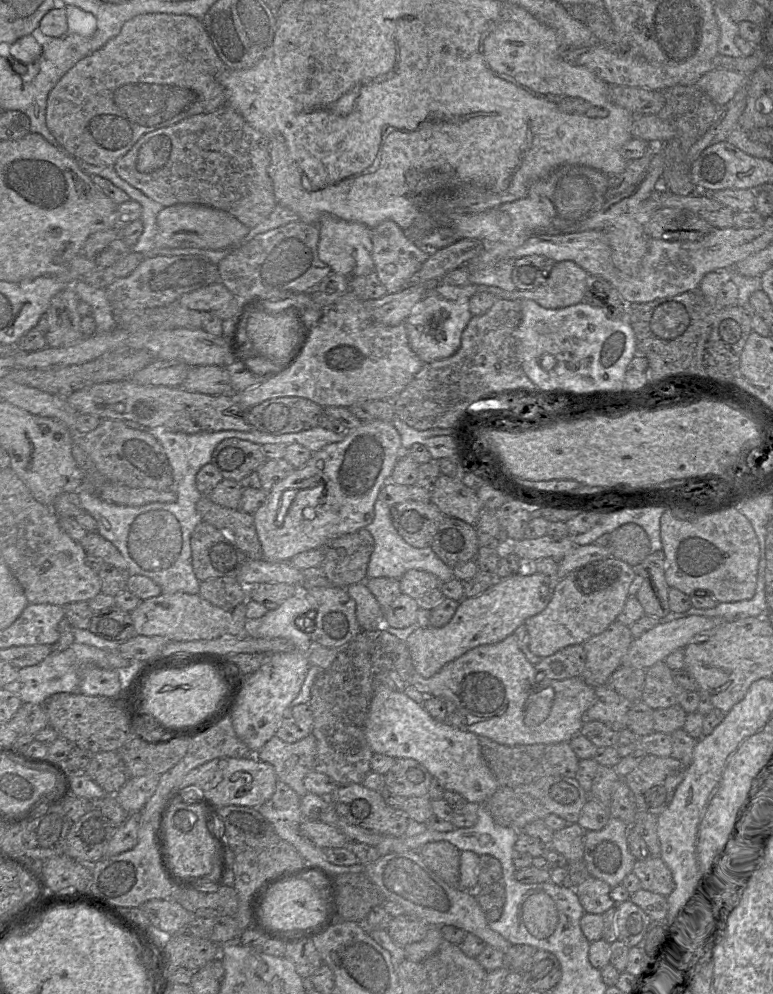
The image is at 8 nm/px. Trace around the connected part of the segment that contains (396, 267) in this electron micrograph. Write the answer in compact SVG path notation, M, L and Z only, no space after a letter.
M385 220L371 230L372 259L375 272L387 293L397 293L408 287L410 278L422 267L429 252L416 245L393 220Z

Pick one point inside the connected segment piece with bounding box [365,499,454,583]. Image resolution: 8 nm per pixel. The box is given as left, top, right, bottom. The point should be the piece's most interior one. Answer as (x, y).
(392, 557)

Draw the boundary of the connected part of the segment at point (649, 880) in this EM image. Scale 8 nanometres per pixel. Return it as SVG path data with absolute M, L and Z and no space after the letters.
M661 855L637 860L632 872L639 878L643 889L671 895L675 888L674 873Z

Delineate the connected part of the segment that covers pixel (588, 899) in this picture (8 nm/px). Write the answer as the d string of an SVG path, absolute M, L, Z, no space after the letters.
M589 876L577 887L576 894L586 913L602 915L616 905L611 898L611 887L598 878Z

